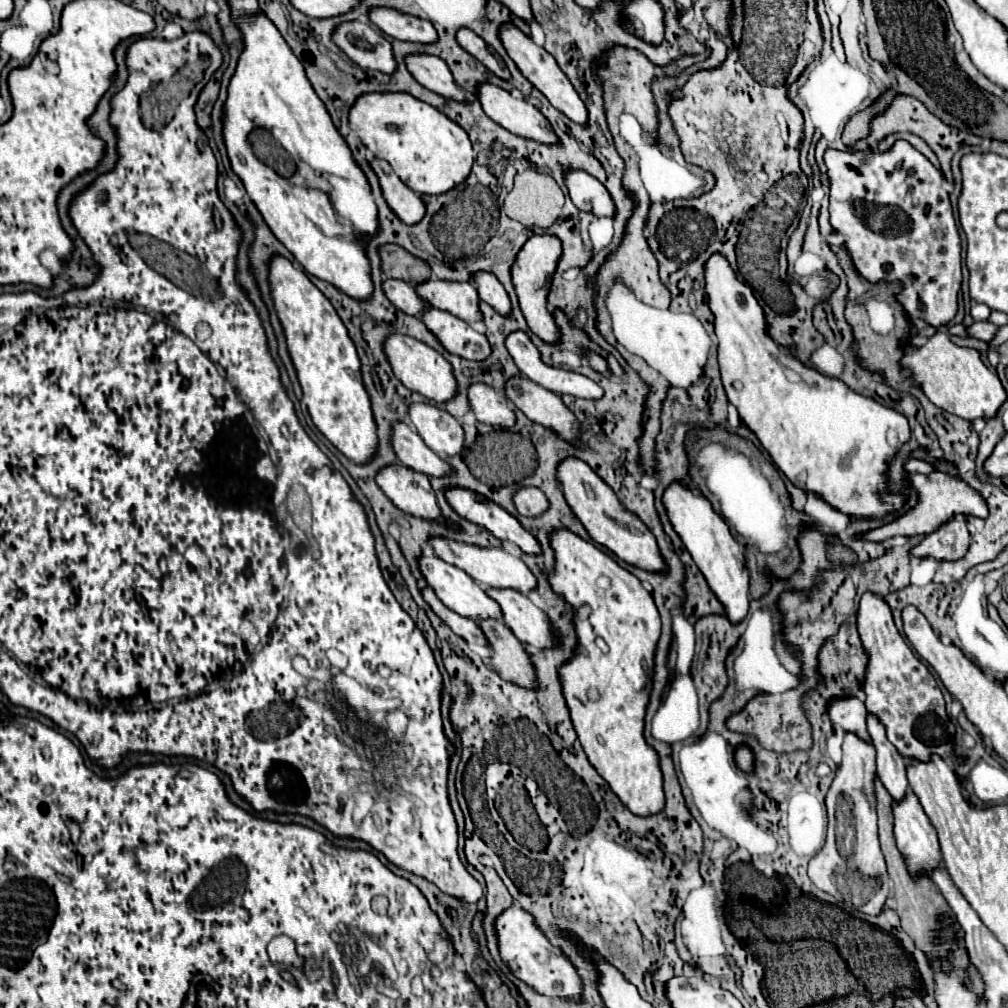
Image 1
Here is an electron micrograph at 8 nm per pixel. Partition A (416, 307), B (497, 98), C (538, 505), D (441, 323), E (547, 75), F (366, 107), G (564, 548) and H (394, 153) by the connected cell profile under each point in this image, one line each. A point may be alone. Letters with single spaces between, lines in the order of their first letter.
A
B
C
D
E
F H
G

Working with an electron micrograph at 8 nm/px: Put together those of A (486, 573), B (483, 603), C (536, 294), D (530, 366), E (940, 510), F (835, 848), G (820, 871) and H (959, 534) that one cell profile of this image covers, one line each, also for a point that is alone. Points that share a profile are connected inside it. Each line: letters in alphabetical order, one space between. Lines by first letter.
A
B
C
D
E
F G
H

